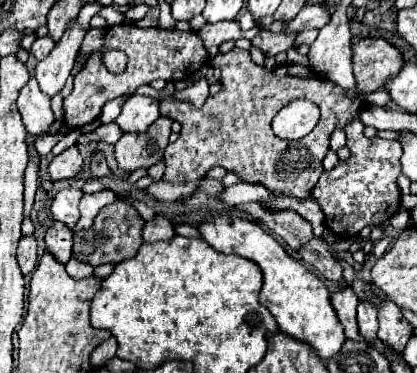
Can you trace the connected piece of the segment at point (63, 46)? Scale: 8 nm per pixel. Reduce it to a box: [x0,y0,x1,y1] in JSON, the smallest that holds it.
[36,20,86,96]

